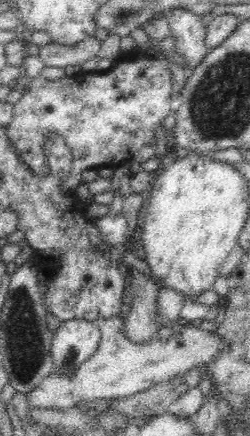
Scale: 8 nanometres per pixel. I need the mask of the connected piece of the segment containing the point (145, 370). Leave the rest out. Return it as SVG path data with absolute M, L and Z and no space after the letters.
M98 317L93 323L101 331L97 350L71 374L53 370L34 390L24 393L31 408L63 410L77 407L79 403L131 396L162 381L188 373L195 366L210 364L213 356L221 350L221 341L215 332L201 329L197 323L181 327L169 340L161 340L156 336L142 345L129 341L123 335L120 318Z

